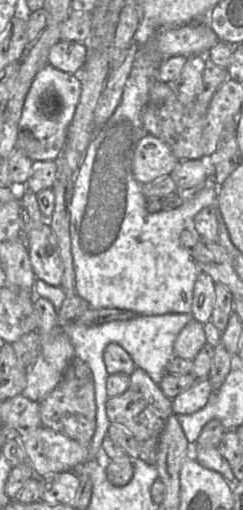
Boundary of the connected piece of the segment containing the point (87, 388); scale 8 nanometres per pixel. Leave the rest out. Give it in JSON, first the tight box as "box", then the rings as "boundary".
{"box":[39,357,96,446],"boundary":[[[74,357],[59,384],[41,401],[39,414],[43,427],[59,432],[83,446],[89,446],[96,428],[95,387],[87,362]]]}

